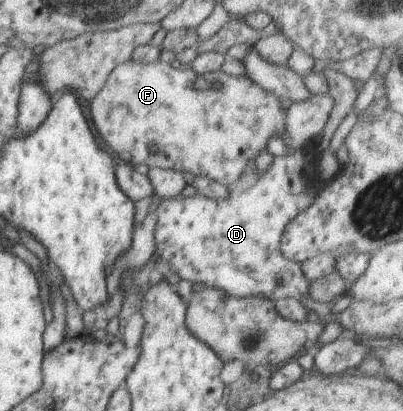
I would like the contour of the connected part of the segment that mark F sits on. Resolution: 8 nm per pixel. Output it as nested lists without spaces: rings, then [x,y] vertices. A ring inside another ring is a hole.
[[[135,61],[123,62],[123,65],[118,65],[107,78],[105,85],[97,92],[95,97],[92,97],[90,101],[89,113],[91,113],[91,119],[95,124],[95,129],[101,135],[101,139],[109,145],[109,149],[113,149],[121,159],[126,162],[135,165],[141,169],[148,168],[150,166],[155,166],[159,168],[172,169],[181,173],[191,173],[191,175],[203,176],[211,178],[215,182],[223,183],[223,185],[237,185],[239,189],[239,176],[243,171],[249,173],[249,171],[254,168],[256,157],[258,151],[263,151],[267,149],[267,143],[273,136],[283,137],[285,132],[285,120],[286,120],[286,110],[281,108],[280,101],[274,93],[269,93],[264,90],[261,86],[258,86],[255,82],[250,80],[247,75],[243,76],[230,76],[225,74],[221,69],[216,72],[208,72],[203,74],[203,81],[205,83],[197,83],[197,87],[205,87],[204,91],[199,91],[195,89],[195,81],[197,81],[197,75],[195,74],[195,79],[189,79],[185,75],[179,75],[179,81],[175,79],[175,67],[169,67],[165,63],[155,62],[152,64],[143,64]],[[150,145],[157,147],[157,153],[151,153],[148,151]]]

